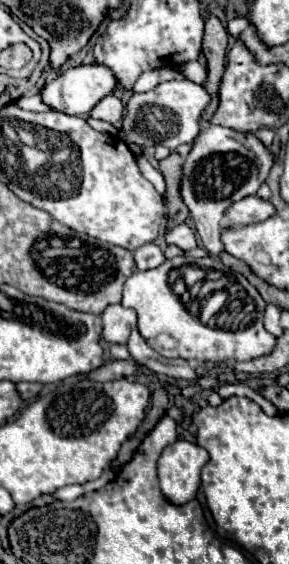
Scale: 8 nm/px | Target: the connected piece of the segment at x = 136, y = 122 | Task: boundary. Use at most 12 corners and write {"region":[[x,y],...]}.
{"region":[[161,82],[125,104],[123,142],[175,150],[199,134],[203,86]]}

